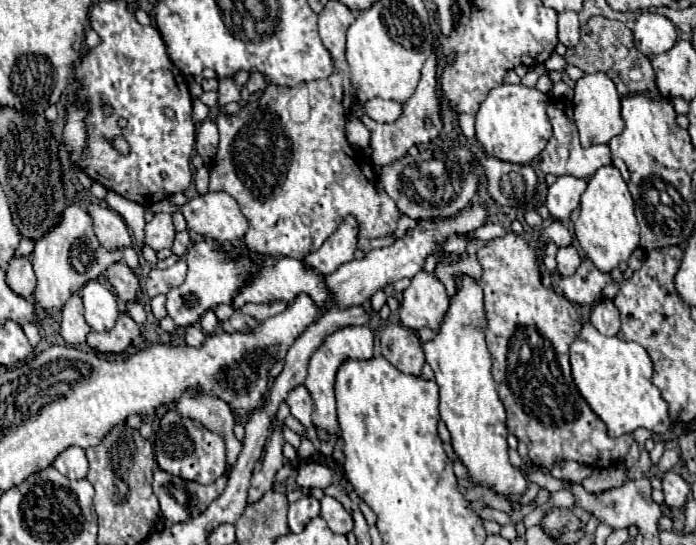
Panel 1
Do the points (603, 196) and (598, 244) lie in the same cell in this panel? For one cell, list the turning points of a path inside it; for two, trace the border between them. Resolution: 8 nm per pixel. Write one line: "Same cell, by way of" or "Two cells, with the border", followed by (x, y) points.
Same cell, by way of (601, 220)

